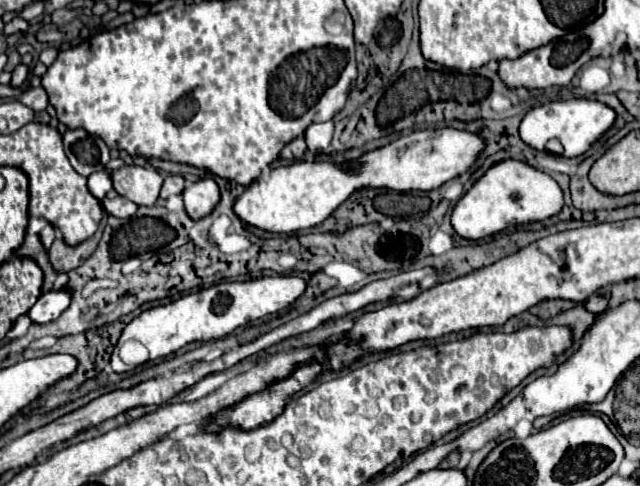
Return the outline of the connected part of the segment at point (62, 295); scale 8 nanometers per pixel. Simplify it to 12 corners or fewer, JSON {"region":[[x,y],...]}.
{"region":[[70,291],[42,293],[28,311],[32,323],[50,323],[70,305]]}

